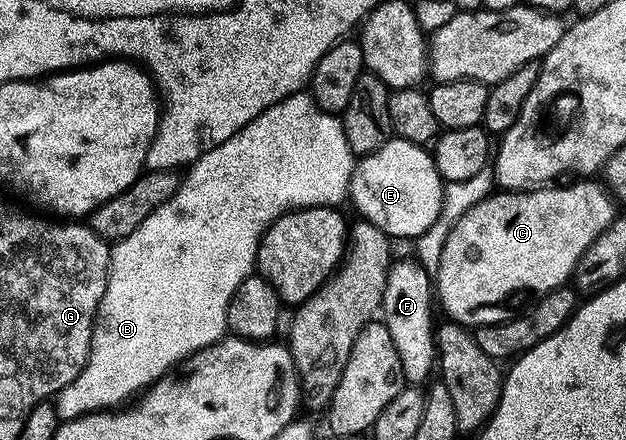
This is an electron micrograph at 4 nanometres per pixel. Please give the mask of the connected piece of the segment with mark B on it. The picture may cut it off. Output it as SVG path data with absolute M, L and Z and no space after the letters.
M310 94L290 96L283 104L275 104L261 118L249 122L245 130L238 132L229 142L209 150L198 162L192 164L176 196L161 206L131 237L114 245L111 254L111 283L107 286L107 297L99 308L99 319L95 326L95 337L91 343L91 359L87 361L87 369L66 390L59 393L54 406L59 412L60 421L76 420L82 416L92 416L95 412L110 412L119 410L128 402L147 391L152 384L164 379L172 370L191 359L196 352L211 348L228 335L227 319L229 306L233 302L233 294L241 290L241 282L248 280L256 271L259 262L259 247L263 236L273 224L289 212L298 212L301 208L339 208L348 203L351 194L351 179L355 173L357 157L351 152L349 142L346 141L343 121L338 116L331 116L322 112L315 105Z

